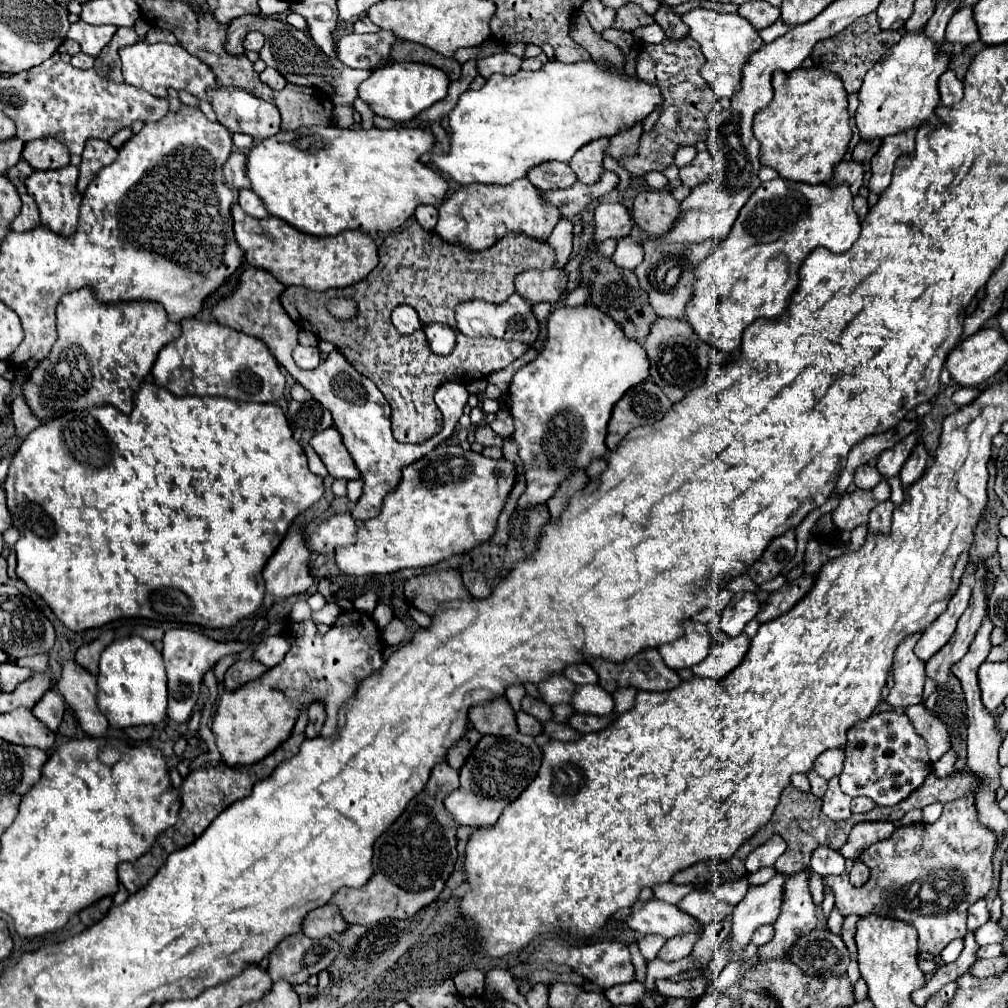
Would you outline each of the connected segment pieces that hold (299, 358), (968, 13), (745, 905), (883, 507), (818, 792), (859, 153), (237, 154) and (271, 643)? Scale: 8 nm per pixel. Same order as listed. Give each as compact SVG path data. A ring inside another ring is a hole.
M302 347L294 349L294 361L302 369L314 369L320 365L320 351L316 347Z
M962 7L952 15L948 29L946 29L946 41L962 43L962 45L970 45L978 41L978 29L976 29L976 21L972 15L972 7Z
M776 875L766 885L750 887L746 897L736 905L732 913L732 929L728 933L730 961L740 961L742 951L760 925L776 921L782 905L782 885L784 875Z
M892 501L878 503L878 507L875 507L870 512L868 533L882 533L882 535L886 535L888 529L890 529L890 523L892 523L892 511L894 511Z
M810 771L808 773L808 779L810 779L810 785L812 785L812 793L816 797L822 797L826 793L826 787L828 787L828 781L820 775L816 775L816 771Z
M874 139L872 141L860 140L852 152L852 158L862 164L869 162L873 153L880 147L881 140Z
M236 149L226 165L224 165L224 179L226 183L232 187L232 189L244 189L244 187L250 187L248 183L248 175L244 171L246 167L246 159L248 159L248 151L250 149Z
M280 635L278 637L268 637L266 641L262 641L256 647L254 657L270 669L284 659L284 655L288 653L288 647L290 647L290 643L284 637L280 637Z

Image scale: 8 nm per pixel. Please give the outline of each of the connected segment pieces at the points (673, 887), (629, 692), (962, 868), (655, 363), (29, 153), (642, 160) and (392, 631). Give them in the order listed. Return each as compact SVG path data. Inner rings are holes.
M668 881L664 885L656 885L652 891L654 891L654 897L656 899L678 905L680 899L684 899L684 895L688 895L692 889L694 889L692 885L676 885L676 883L670 883Z
M628 687L628 689L618 689L614 693L614 701L616 701L616 709L614 713L624 713L624 711L630 711L634 707L634 701L636 701L636 689Z
M974 793L944 805L942 817L932 823L898 827L890 839L880 841L860 855L860 861L872 871L868 883L852 887L848 873L854 865L846 859L846 871L824 879L836 895L836 907L842 915L878 913L902 919L916 927L918 949L930 955L940 951L958 937L966 935L968 907L986 897L992 887L992 853L996 837L980 825L974 807Z
M658 319L650 327L650 335L644 343L644 349L650 359L650 379L668 395L672 403L684 399L684 395L702 385L706 379L706 369L710 367L710 345L706 345L698 335L690 333L690 323L684 319ZM692 345L692 351L690 351Z
M44 137L44 139L28 141L24 145L22 159L26 163L30 163L30 167L34 167L34 169L48 171L48 169L66 167L70 161L70 153L60 141L56 141L52 137Z
M692 37L682 41L664 39L658 45L642 45L638 51L636 73L646 83L656 83L664 97L664 109L652 131L644 133L640 139L640 151L636 157L624 157L618 161L624 169L628 169L634 177L644 177L650 171L664 171L672 165L674 153L678 147L696 145L698 141L706 141L708 137L708 113L718 101L716 93L708 87L704 77L700 75L700 67L704 65L704 55L700 45L694 43Z
M394 617L394 619L382 629L384 641L386 641L388 645L392 645L392 647L400 645L400 643L404 641L404 635L406 635L406 625L404 625L398 617Z

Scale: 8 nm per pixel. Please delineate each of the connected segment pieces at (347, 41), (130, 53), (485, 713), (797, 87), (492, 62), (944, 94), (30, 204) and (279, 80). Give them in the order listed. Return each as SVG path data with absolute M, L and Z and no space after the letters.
M378 31L368 35L350 33L336 43L334 53L348 67L376 69L388 57L394 39L396 37L390 31Z
M138 41L134 45L120 49L120 61L122 61L122 73L128 85L148 91L154 97L166 97L168 89L176 91L188 91L196 99L206 101L206 91L216 85L212 69L190 55L182 45L168 45L168 43L156 43L150 45L146 41Z
M502 697L486 707L472 707L470 709L470 723L482 735L508 737L518 731L516 713L508 705L508 701Z
M800 67L790 73L776 71L772 75L772 87L774 87L774 99L766 109L758 111L754 117L754 137L760 141L760 157L758 157L760 163L776 169L778 175L788 181L800 181L810 185L828 181L832 177L834 165L842 161L848 149L848 143L852 139L850 115L848 115L848 93L844 91L842 81L838 79L838 75L828 73L824 69Z
M504 51L504 53L496 53L490 57L484 57L484 79L488 79L494 73L502 73L502 75L514 75L516 71L520 71L522 59Z
M952 69L940 75L938 91L940 91L940 105L954 105L962 99L962 81L954 75Z
M22 195L22 211L20 215L14 219L12 229L14 231L30 231L34 227L38 227L40 217L38 217L38 207L34 203L34 199L30 195Z
M266 67L266 69L260 73L260 79L262 79L268 87L272 87L272 89L276 89L276 91L284 89L284 85L286 85L286 79L284 79L276 69L272 69L272 67Z

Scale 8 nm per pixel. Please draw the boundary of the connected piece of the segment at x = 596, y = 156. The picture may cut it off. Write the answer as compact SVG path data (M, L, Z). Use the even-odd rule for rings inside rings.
M598 139L598 141L588 143L580 151L576 151L576 155L570 159L568 165L578 175L580 183L592 185L592 183L596 183L600 179L600 175L604 171L602 159L604 159L606 147L608 147L608 139Z

